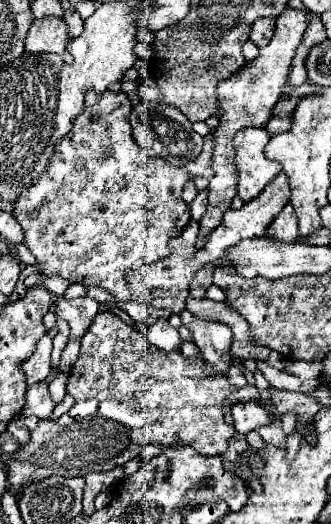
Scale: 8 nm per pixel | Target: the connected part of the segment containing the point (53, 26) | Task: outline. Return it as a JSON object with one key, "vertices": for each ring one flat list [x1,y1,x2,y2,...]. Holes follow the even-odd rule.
{"vertices":[[45,18,45,20,33,20,33,24,27,32,25,50,33,52,33,54,55,52,66,64,71,64,73,57,67,50,68,43,67,24,61,18],[55,44,59,44,59,46,55,46]]}

